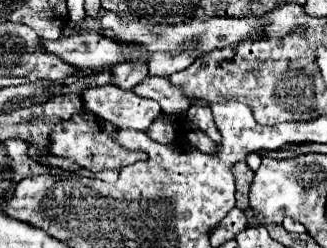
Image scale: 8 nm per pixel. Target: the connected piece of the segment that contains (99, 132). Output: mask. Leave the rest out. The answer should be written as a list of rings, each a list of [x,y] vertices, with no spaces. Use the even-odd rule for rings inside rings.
[[[83,109],[77,115],[73,115],[73,119],[53,127],[49,153],[59,155],[59,157],[69,157],[89,171],[103,171],[103,169],[117,169],[119,171],[121,167],[135,163],[137,157],[139,157],[139,161],[143,161],[143,157],[147,157],[145,153],[123,149],[117,143],[113,143],[113,139],[111,139],[113,131],[115,131],[115,127],[111,123],[105,123],[105,121],[97,119],[97,115],[93,115],[91,111]]]

